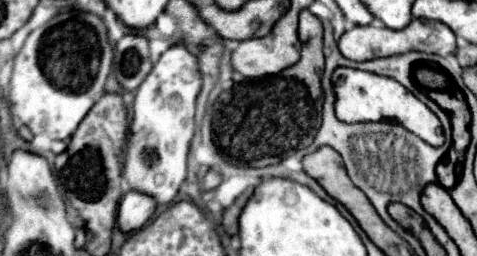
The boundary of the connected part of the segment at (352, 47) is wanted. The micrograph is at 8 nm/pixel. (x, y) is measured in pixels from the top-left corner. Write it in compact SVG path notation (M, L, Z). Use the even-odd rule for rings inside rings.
M412 19L408 27L404 29L388 29L388 27L372 27L372 25L356 25L348 31L338 41L338 49L346 59L352 61L366 61L366 59L376 59L376 57L388 57L388 55L400 55L408 51L424 51L424 53L436 53L436 55L452 55L456 51L456 35L452 29L444 23L428 21L428 19Z

